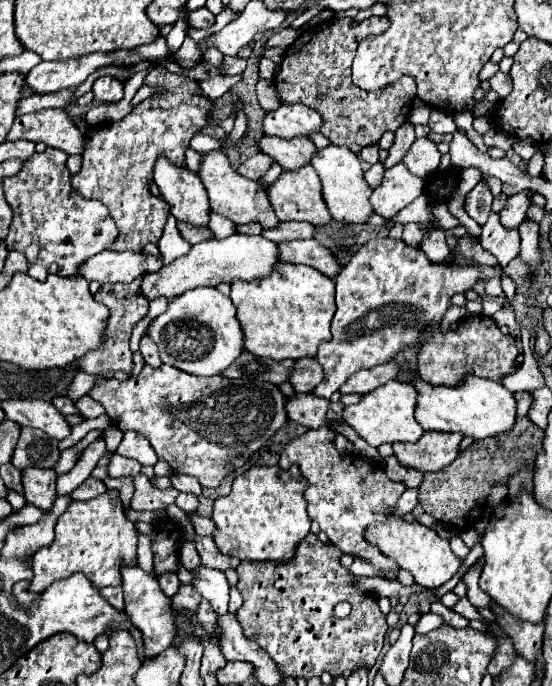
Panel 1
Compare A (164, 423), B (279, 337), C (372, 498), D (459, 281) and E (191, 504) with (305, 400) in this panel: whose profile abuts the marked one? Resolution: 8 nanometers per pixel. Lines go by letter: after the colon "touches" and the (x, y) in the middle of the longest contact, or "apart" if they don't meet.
A: touches (287, 408)
B: apart
C: touches (321, 427)
D: touches (320, 396)
E: apart

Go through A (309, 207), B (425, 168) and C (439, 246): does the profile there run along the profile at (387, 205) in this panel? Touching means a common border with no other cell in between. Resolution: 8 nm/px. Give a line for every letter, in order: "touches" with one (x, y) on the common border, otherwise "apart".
A: apart
B: touches (413, 173)
C: apart

